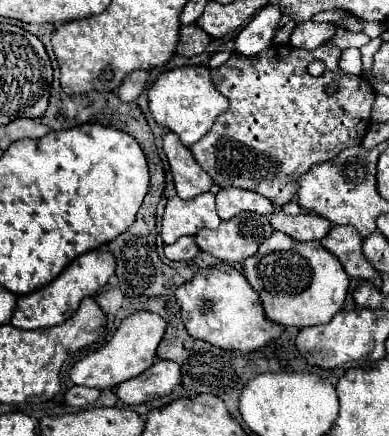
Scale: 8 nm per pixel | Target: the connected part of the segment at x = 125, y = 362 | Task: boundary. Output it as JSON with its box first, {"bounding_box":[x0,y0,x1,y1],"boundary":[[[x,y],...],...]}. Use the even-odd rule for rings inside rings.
{"bounding_box":[69,312,167,390],"boundary":[[[135,312],[135,314],[127,316],[119,324],[113,338],[101,350],[85,356],[71,368],[71,372],[69,372],[71,382],[77,386],[105,390],[105,388],[115,388],[121,382],[139,376],[153,364],[155,350],[165,334],[165,328],[167,328],[167,322],[161,316],[151,314],[151,312]]]}

